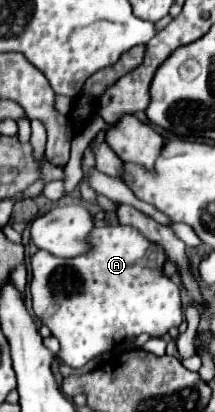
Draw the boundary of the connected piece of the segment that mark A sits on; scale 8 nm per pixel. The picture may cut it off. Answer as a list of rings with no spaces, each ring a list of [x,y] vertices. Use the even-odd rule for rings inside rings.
[[[115,225],[115,227],[95,227],[93,229],[93,251],[85,253],[85,255],[79,255],[79,257],[73,257],[73,259],[61,259],[61,257],[55,257],[55,255],[49,255],[47,251],[37,251],[33,257],[31,257],[31,295],[33,295],[33,311],[37,315],[37,319],[47,325],[51,329],[51,333],[57,337],[61,349],[57,353],[57,359],[63,363],[63,365],[69,365],[73,369],[79,369],[83,367],[85,363],[89,363],[91,359],[111,351],[113,347],[117,347],[121,343],[121,339],[135,339],[137,335],[141,333],[147,333],[151,337],[163,337],[167,335],[167,331],[171,327],[179,327],[179,323],[183,321],[183,305],[181,305],[181,291],[179,287],[163,273],[163,265],[167,263],[167,253],[163,247],[157,247],[155,243],[151,243],[141,231],[137,231],[137,227],[129,227],[129,225]]]

